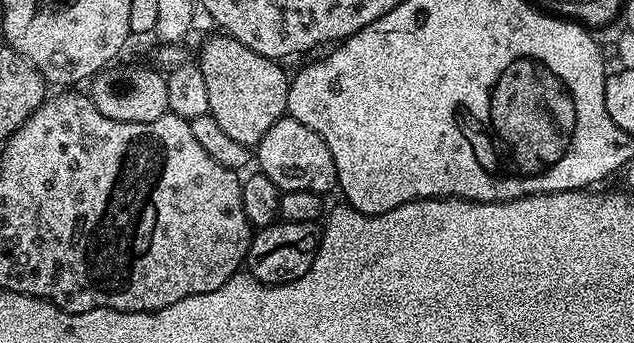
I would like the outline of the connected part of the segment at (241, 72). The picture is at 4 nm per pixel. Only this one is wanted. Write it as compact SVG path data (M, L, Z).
M211 34L204 40L207 41L197 63L201 74L205 74L205 87L209 89L209 115L229 138L248 146L258 145L265 130L269 130L273 122L282 120L287 111L289 76L283 73L284 65L258 56L245 42L237 42L237 38L226 34Z

